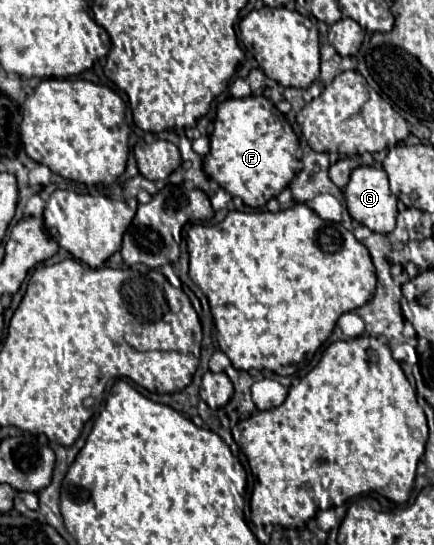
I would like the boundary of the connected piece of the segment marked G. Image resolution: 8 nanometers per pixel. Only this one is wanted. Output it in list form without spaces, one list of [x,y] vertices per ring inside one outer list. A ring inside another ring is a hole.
[[[368,165],[356,167],[350,175],[348,185],[344,187],[344,199],[346,199],[350,217],[356,219],[358,223],[366,225],[374,233],[390,233],[395,228],[398,199],[392,195],[392,191],[388,187],[388,175],[384,169],[376,169],[376,167],[368,167]]]

